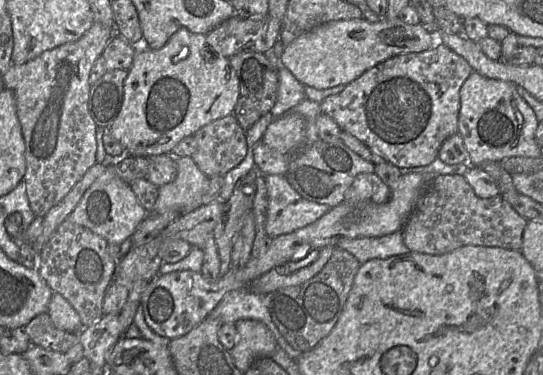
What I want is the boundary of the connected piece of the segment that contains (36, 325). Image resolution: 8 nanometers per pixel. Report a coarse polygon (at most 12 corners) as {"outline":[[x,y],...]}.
{"outline":[[47,313],[23,329],[32,345],[65,353],[76,333],[57,329]]}

